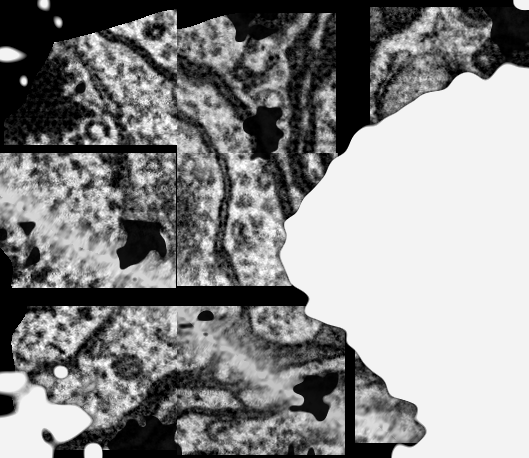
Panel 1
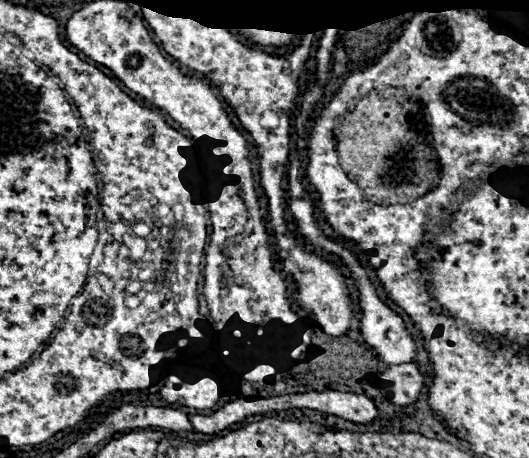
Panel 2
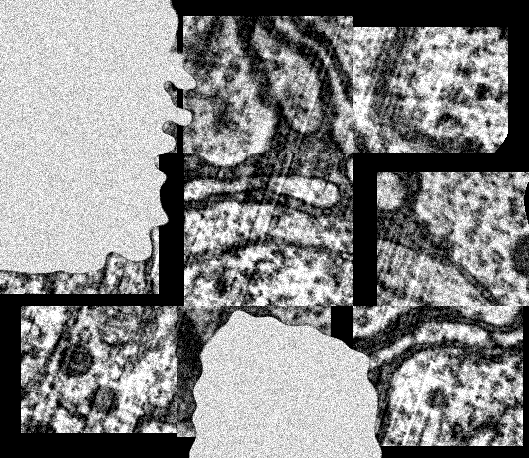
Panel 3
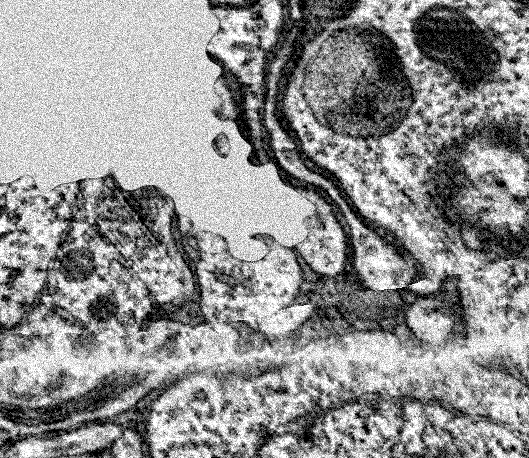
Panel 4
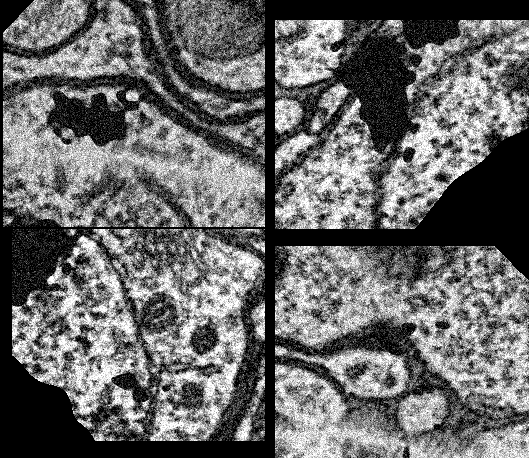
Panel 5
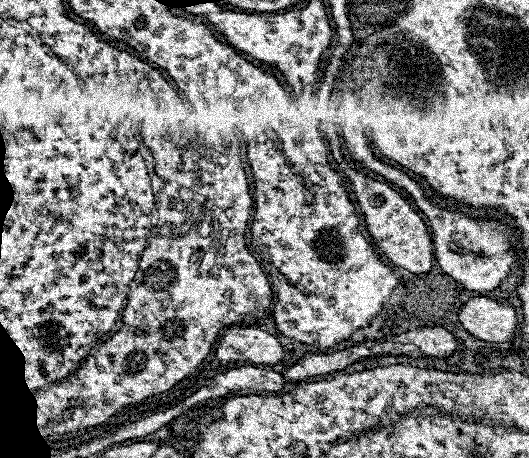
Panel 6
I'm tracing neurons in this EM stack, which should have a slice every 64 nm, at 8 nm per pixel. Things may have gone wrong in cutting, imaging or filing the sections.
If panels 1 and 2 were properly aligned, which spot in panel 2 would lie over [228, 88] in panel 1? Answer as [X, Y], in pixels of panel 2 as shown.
[221, 103]

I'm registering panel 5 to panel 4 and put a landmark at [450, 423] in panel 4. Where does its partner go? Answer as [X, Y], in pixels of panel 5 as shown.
[500, 46]

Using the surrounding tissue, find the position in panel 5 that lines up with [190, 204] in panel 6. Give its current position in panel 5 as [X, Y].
[141, 234]

